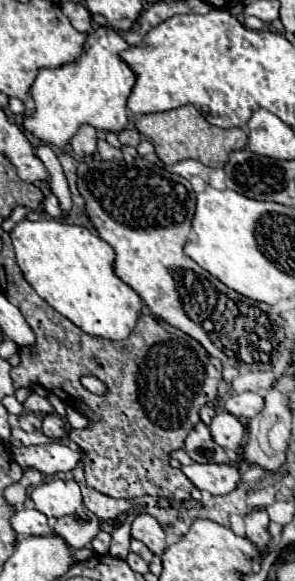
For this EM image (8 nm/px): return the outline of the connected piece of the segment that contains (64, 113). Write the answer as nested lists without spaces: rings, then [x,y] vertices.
[[[96,27],[88,33],[82,55],[68,65],[58,69],[40,69],[38,77],[30,89],[34,99],[34,111],[24,115],[22,127],[32,133],[46,145],[66,147],[70,139],[78,133],[82,125],[92,125],[102,131],[120,133],[126,123],[126,101],[136,81],[136,75],[124,61],[120,61],[120,53],[128,49],[128,43],[120,37],[116,29]]]

